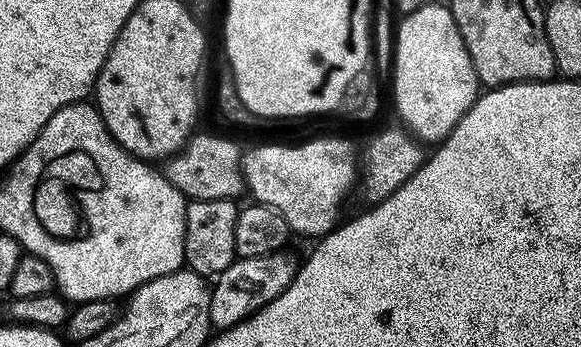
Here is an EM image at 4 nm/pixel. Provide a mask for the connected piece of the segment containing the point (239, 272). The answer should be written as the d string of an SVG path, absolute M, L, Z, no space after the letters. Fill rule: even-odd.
M287 252L240 257L214 278L210 286L209 319L216 330L228 329L241 323L245 318L251 317L261 307L277 299L277 295L281 295L281 291L285 291L289 283L293 283L297 272L297 260L295 261L293 254Z

